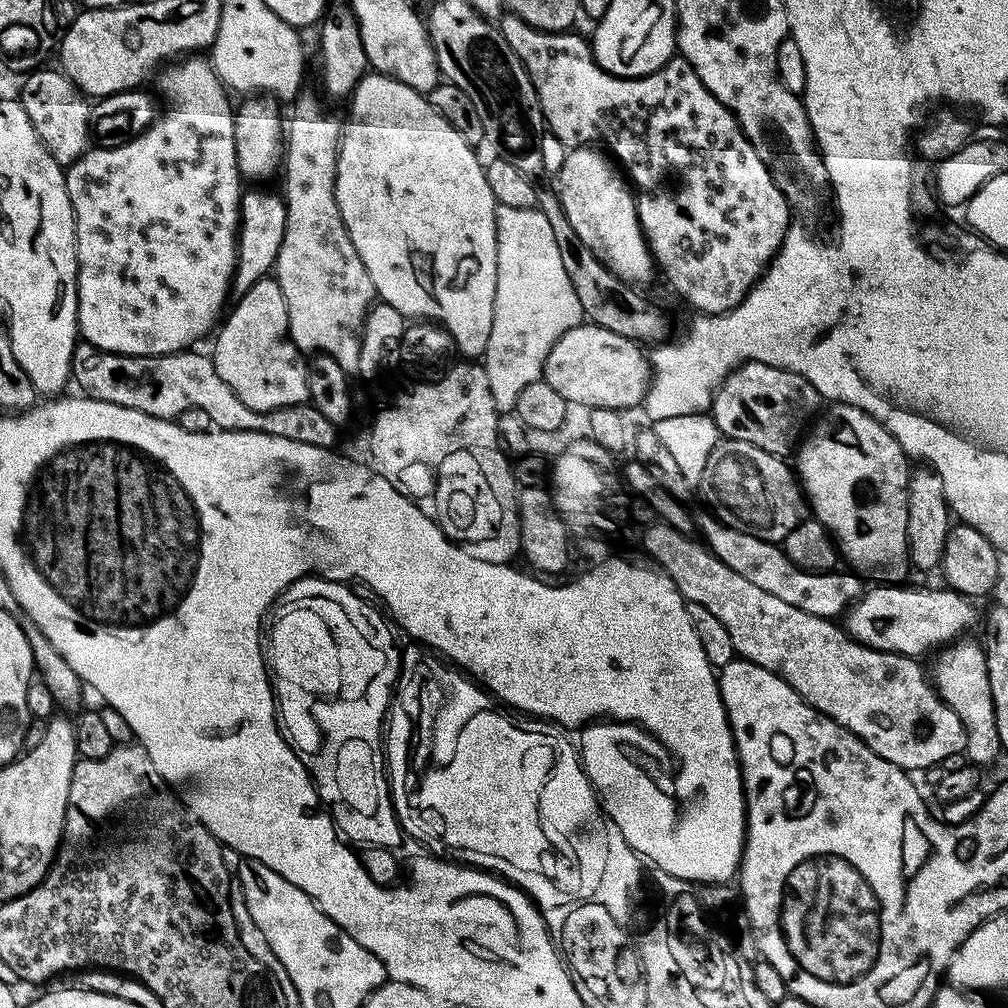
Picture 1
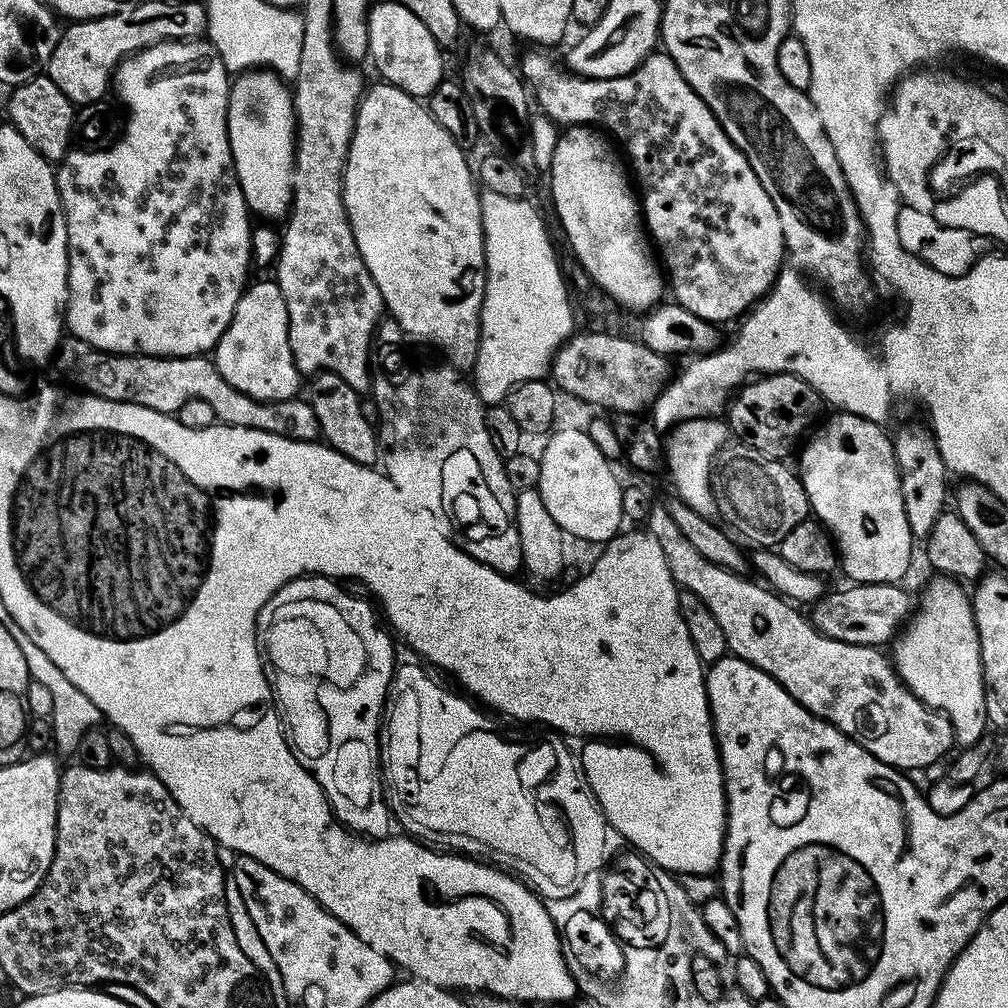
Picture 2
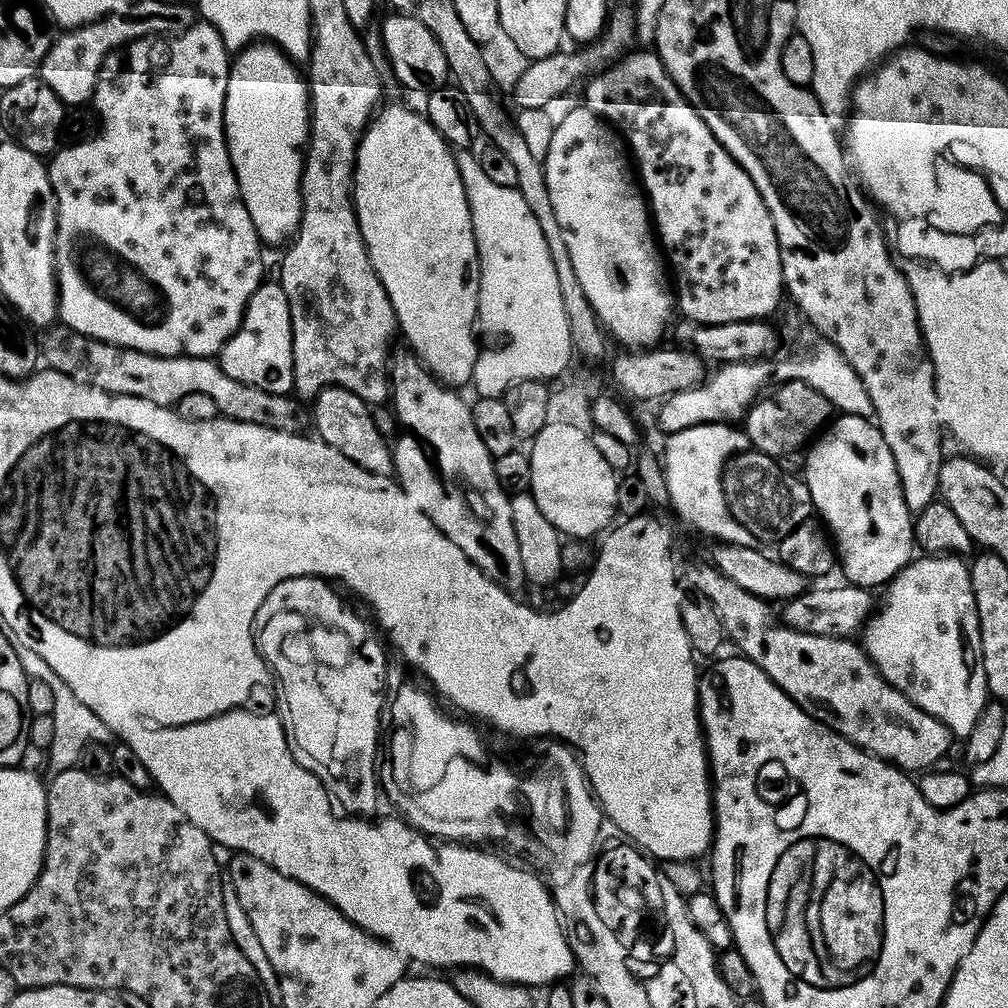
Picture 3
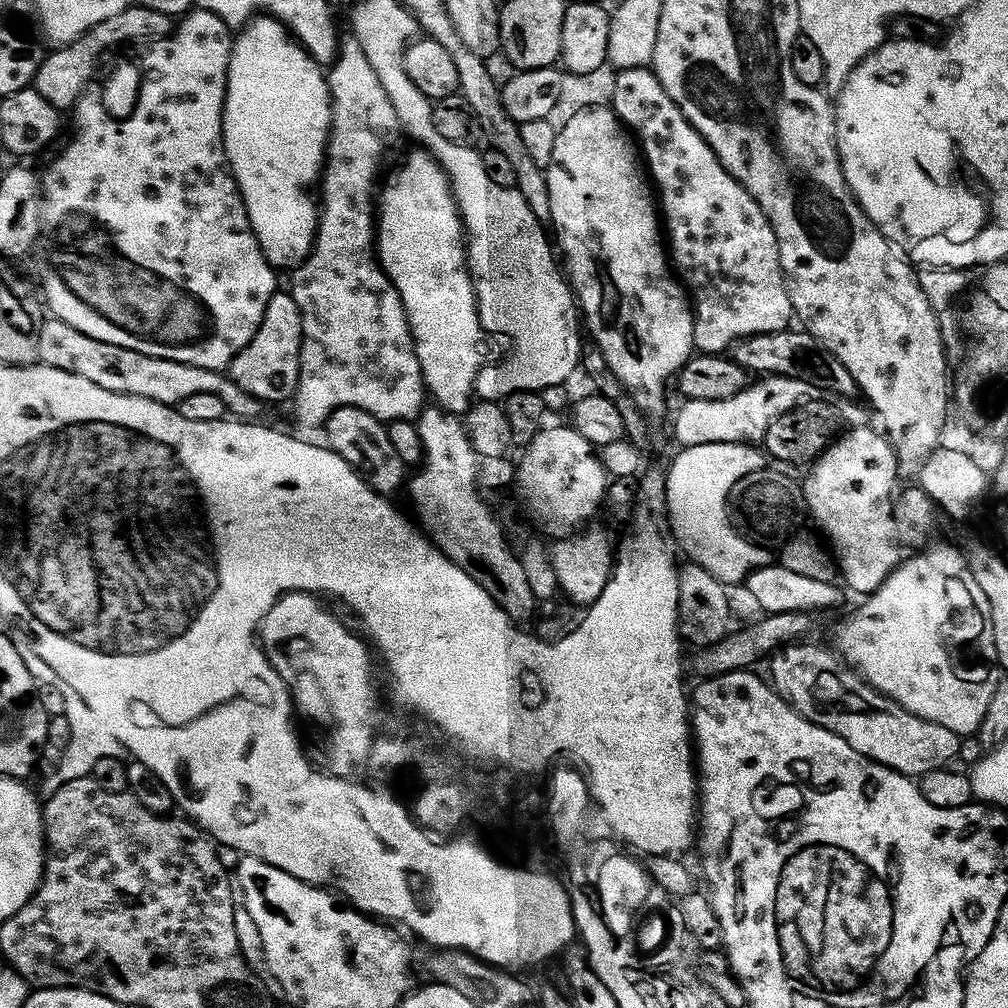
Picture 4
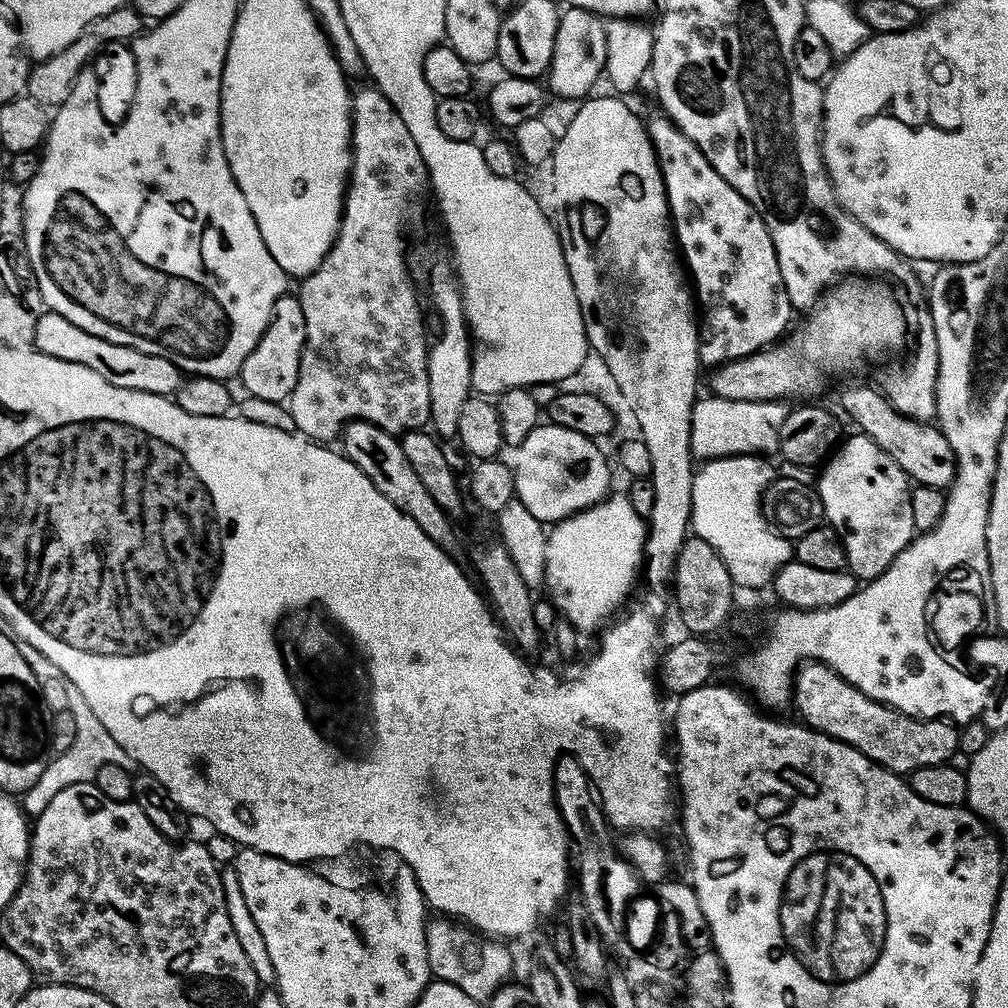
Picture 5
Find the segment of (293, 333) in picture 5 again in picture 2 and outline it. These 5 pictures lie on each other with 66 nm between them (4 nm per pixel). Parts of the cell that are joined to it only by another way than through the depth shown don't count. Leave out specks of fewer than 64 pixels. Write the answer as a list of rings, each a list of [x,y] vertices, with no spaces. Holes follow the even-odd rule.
[[[275,279],[252,282],[245,287],[231,324],[216,343],[214,363],[230,386],[255,400],[291,400],[299,393],[296,391],[302,374],[296,369],[290,350],[288,311]]]

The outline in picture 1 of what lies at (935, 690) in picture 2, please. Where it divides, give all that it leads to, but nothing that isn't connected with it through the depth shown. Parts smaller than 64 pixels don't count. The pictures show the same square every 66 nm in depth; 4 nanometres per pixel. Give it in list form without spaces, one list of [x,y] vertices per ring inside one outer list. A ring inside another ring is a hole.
[[[968,638],[957,639],[935,653],[937,656],[932,664],[932,672],[930,668],[930,680],[938,695],[947,702],[950,710],[954,710],[954,714],[958,714],[962,722],[966,734],[966,756],[973,760],[969,760],[973,765],[981,766],[980,764],[990,763],[996,752],[1001,751],[1001,746],[994,722],[984,648],[966,639]]]

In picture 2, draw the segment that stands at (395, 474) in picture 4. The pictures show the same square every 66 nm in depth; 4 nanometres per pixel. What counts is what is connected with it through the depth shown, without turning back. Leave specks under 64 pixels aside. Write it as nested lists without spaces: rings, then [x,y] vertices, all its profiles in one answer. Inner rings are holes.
[[[317,372],[311,377],[312,396],[310,403],[320,423],[320,435],[331,447],[337,448],[348,460],[369,466],[377,463],[382,449],[377,429],[372,428],[364,408],[360,405],[361,393],[354,391],[338,374],[333,372]]]

